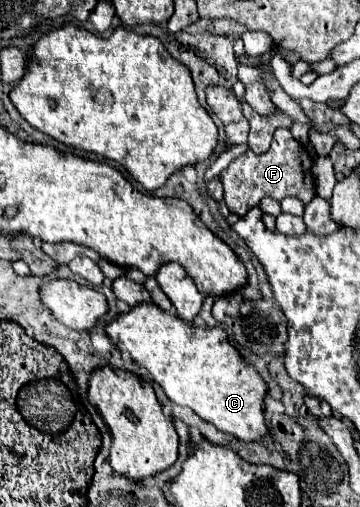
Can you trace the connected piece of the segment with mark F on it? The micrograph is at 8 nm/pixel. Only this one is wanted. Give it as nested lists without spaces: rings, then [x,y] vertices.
[[[279,128],[273,135],[272,144],[265,154],[255,154],[255,152],[245,152],[243,156],[235,158],[221,174],[221,182],[225,186],[225,202],[233,214],[245,216],[251,208],[259,204],[261,198],[271,196],[275,200],[283,200],[287,196],[297,196],[305,204],[311,202],[315,196],[315,186],[313,186],[313,174],[311,166],[313,160],[309,158],[307,150],[303,150],[303,160],[301,160],[301,144],[291,136],[289,128]]]

